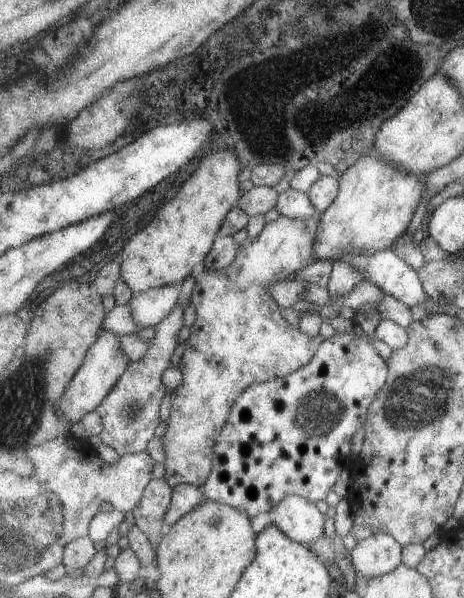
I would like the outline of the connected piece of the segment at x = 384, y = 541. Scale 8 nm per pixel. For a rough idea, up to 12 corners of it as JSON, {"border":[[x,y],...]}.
{"border":[[382,533],[352,551],[365,579],[390,574],[403,561],[403,545]]}

